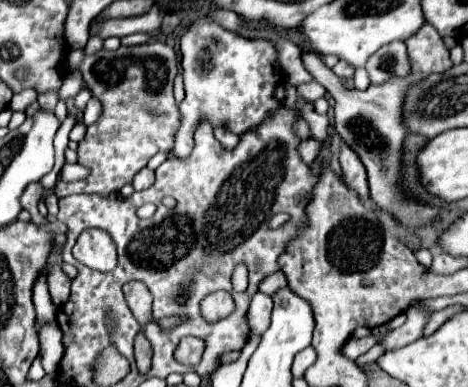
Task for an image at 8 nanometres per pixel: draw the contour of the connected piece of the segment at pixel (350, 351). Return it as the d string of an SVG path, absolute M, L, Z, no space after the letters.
M365 337L365 339L349 339L347 343L345 343L345 347L343 347L343 355L347 357L347 359L357 359L359 355L363 355L363 353L367 353L369 351L369 347L373 347L377 341L379 341L381 337Z

